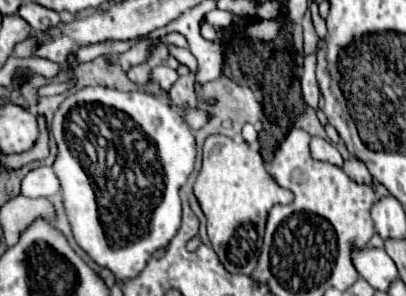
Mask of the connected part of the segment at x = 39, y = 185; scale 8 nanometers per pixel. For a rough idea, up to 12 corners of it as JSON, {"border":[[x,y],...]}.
{"border":[[51,167],[29,171],[21,183],[25,197],[53,197],[59,179]]}

